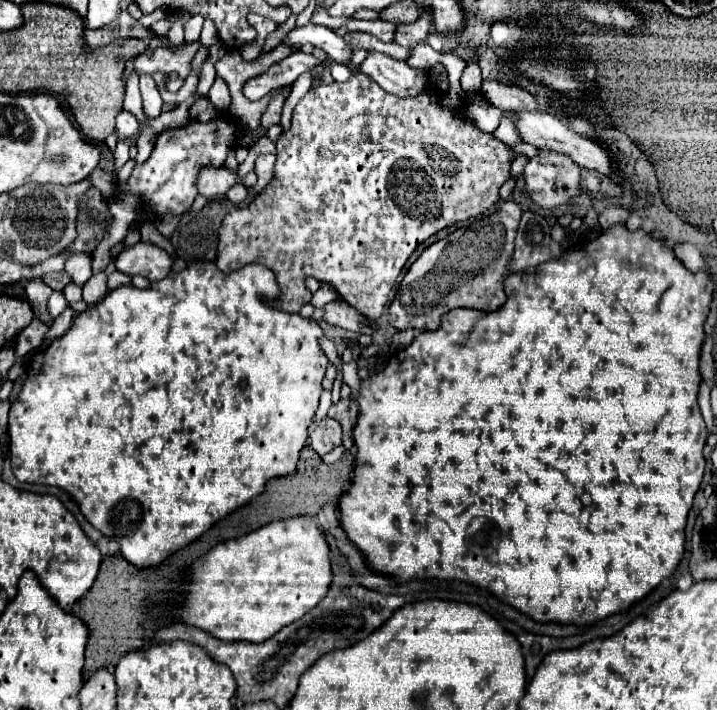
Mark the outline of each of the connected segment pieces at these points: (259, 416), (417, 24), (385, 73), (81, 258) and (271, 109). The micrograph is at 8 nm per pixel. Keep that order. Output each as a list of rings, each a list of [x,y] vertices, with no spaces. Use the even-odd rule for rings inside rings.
[[[198,261],[180,273],[170,273],[166,279],[152,283],[150,289],[118,287],[98,303],[90,305],[84,313],[74,317],[72,327],[62,337],[40,349],[26,365],[28,377],[10,407],[8,419],[8,437],[12,431],[10,463],[16,479],[22,483],[54,485],[70,493],[88,523],[104,537],[118,541],[120,553],[130,565],[146,569],[160,565],[170,553],[186,547],[216,521],[260,495],[268,479],[294,473],[298,455],[308,441],[308,425],[318,407],[328,359],[318,345],[318,337],[324,335],[320,325],[298,313],[278,311],[262,301],[272,301],[276,297],[278,285],[274,273],[262,265],[246,265],[238,271],[222,273],[216,263]]]
[[[424,12],[424,15],[412,24],[399,24],[396,27],[394,42],[406,48],[413,47],[419,42],[426,41],[432,26],[431,13]]]
[[[370,51],[360,69],[396,97],[416,97],[428,89],[428,73],[424,69],[414,69],[406,61],[394,61],[378,51]]]
[[[70,253],[66,259],[66,265],[64,265],[64,271],[70,273],[78,285],[84,285],[92,275],[90,255],[88,253]]]
[[[278,89],[278,91],[276,91],[276,95],[272,95],[272,99],[270,99],[270,103],[268,103],[266,111],[262,113],[260,125],[262,125],[264,129],[268,129],[268,127],[272,127],[272,125],[280,123],[284,101],[286,101],[286,95],[284,95],[284,91],[282,91],[282,89]]]

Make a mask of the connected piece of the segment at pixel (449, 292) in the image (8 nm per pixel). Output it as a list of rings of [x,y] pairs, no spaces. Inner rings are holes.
[[[506,201],[494,215],[484,217],[472,227],[462,227],[442,241],[436,241],[410,265],[400,281],[398,295],[388,309],[388,323],[394,329],[420,329],[434,331],[442,315],[450,309],[466,307],[478,311],[494,311],[504,305],[504,279],[510,275],[510,259],[514,253],[514,237],[520,223],[520,207]],[[446,245],[448,253],[446,255]]]

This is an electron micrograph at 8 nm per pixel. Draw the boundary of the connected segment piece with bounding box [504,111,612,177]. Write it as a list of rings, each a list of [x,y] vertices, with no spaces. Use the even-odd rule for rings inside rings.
[[[504,111],[504,113],[514,113],[516,115],[516,121],[514,121],[514,127],[516,131],[520,133],[520,139],[524,143],[530,143],[534,147],[546,147],[546,149],[554,149],[558,153],[566,153],[570,155],[580,167],[584,169],[592,169],[592,171],[598,171],[606,177],[612,175],[612,165],[610,165],[610,155],[606,149],[602,149],[596,141],[592,139],[586,139],[586,137],[580,137],[576,133],[572,133],[572,129],[568,127],[566,121],[562,121],[560,117],[556,115],[550,115],[550,113],[542,113],[542,111]]]

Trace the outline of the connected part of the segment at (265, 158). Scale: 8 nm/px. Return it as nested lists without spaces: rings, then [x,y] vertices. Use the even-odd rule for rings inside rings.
[[[272,153],[260,155],[260,157],[254,161],[254,171],[256,171],[256,175],[258,175],[256,185],[252,187],[254,193],[260,193],[260,191],[268,185],[268,181],[272,179],[272,167],[274,167],[274,161],[276,161],[276,155],[272,155]]]

